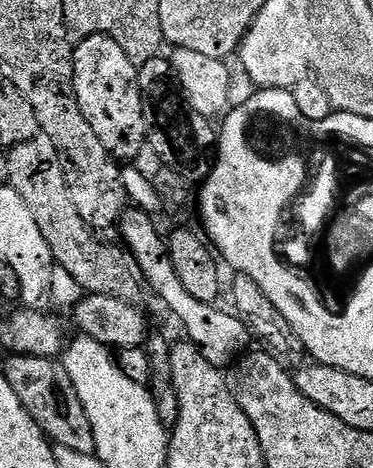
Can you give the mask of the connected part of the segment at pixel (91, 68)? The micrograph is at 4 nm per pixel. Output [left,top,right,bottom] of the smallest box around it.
[73,34,149,160]

